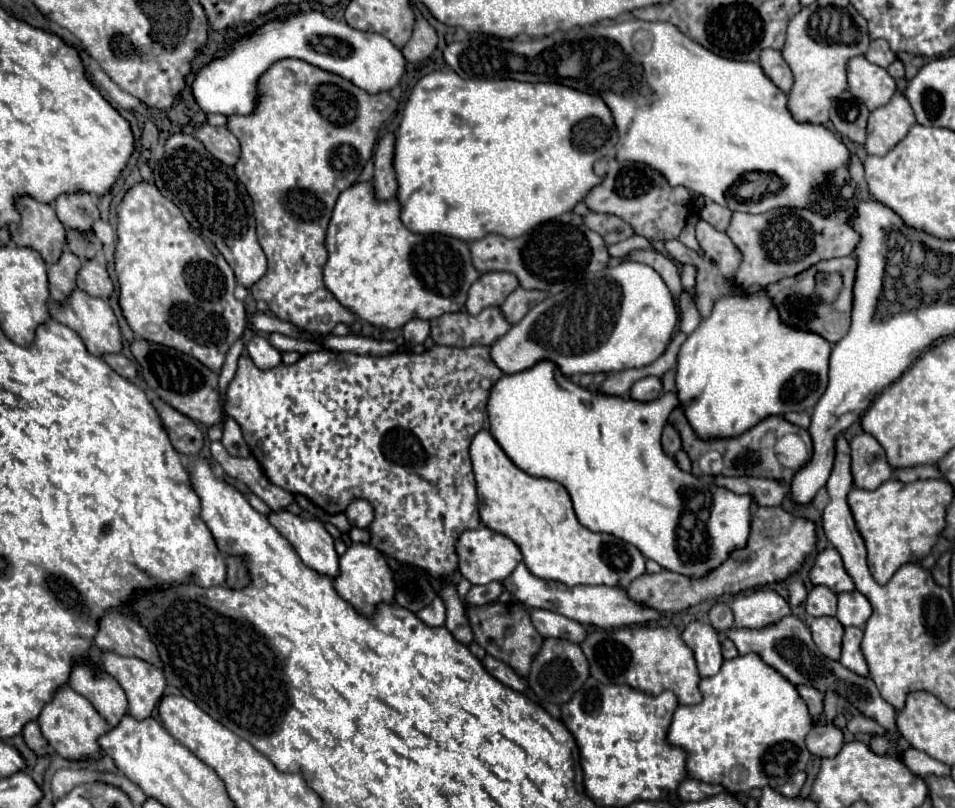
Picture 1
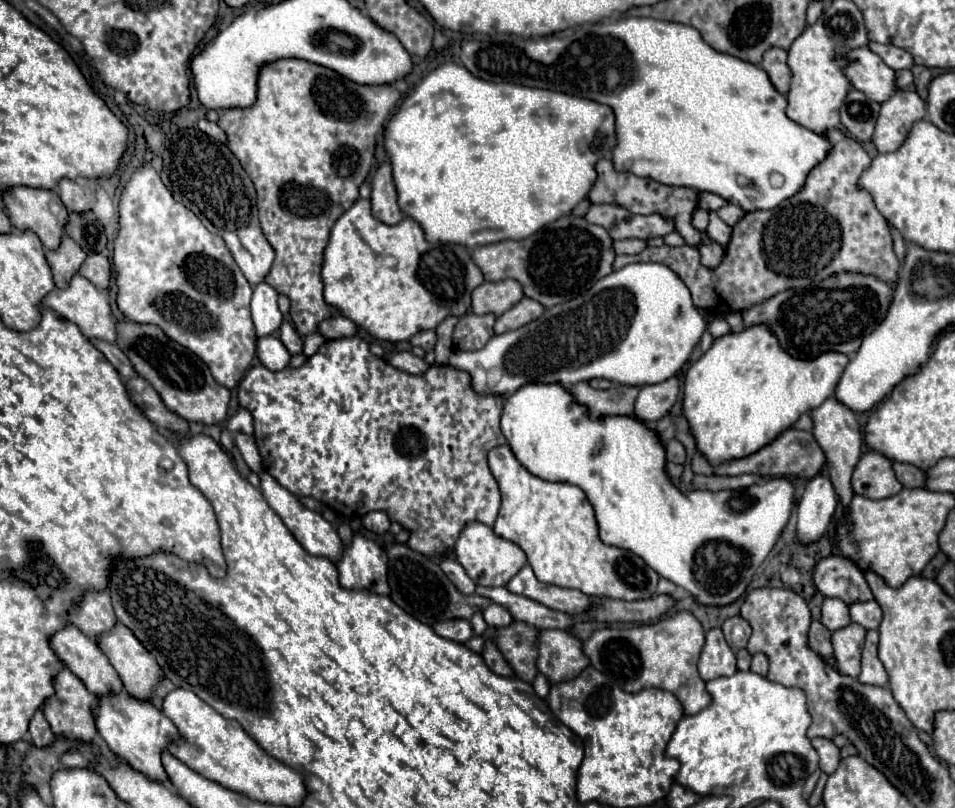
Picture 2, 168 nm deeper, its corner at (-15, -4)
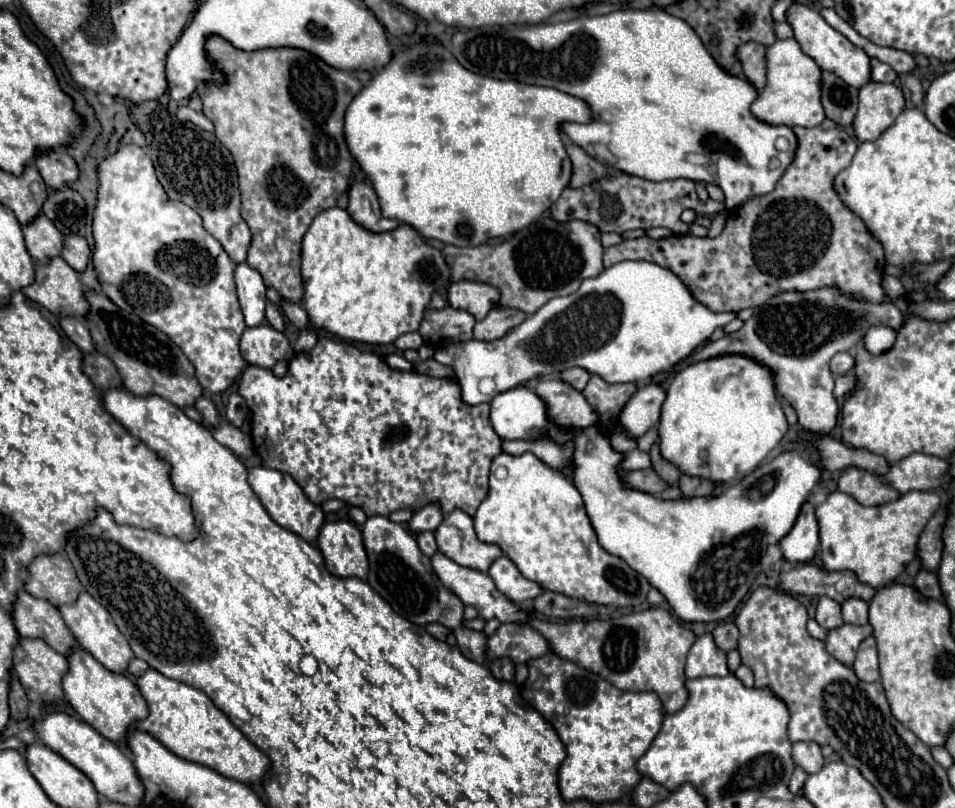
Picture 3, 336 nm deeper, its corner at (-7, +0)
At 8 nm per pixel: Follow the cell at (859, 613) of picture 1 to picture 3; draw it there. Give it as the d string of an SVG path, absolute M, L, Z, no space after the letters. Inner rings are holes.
M847 598L843 604L843 620L847 624L867 624L867 610L869 610L869 604L865 600L859 600L859 598Z

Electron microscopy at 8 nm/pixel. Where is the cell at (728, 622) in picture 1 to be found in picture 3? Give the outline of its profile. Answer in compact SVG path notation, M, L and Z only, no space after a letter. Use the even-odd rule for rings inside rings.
M721 622L721 624L717 624L715 630L713 630L713 638L715 638L715 644L717 644L723 652L729 652L729 650L737 648L739 630L737 630L735 622Z

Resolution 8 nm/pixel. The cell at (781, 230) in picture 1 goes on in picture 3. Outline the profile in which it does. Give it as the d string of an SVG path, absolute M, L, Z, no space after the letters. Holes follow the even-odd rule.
M823 120L815 128L793 128L799 148L795 160L785 170L775 190L767 196L753 198L747 204L733 208L727 212L727 222L723 232L717 238L695 238L695 236L671 236L671 238L637 238L623 240L617 246L605 250L603 264L605 268L623 262L623 260L647 260L655 262L667 270L671 270L679 280L691 290L695 300L707 306L713 312L739 312L743 308L755 308L765 304L767 298L775 296L783 290L815 290L823 286L837 286L843 292L861 294L869 302L881 302L885 298L883 274L885 274L885 254L881 242L867 230L863 220L853 214L839 200L833 180L835 176L851 164L851 156L855 156L857 142L843 132L831 120Z

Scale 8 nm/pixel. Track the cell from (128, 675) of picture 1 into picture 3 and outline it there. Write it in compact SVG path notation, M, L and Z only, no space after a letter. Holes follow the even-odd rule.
M83 592L75 604L61 606L59 612L61 612L67 628L71 630L71 634L77 638L79 646L87 648L87 652L91 652L91 656L95 656L95 660L99 660L105 668L111 668L111 672L127 670L129 662L135 658L131 652L131 646L127 644L127 638L119 632L119 628L115 628L111 614L99 602L95 602L87 592Z

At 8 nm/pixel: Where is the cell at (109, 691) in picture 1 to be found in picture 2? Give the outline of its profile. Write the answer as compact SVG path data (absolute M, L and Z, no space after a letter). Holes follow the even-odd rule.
M67 624L65 628L61 628L59 632L55 632L51 638L49 638L49 646L51 650L65 662L65 666L87 686L89 692L97 694L97 696L103 696L107 692L119 692L121 690L121 680L119 680L119 674L115 672L115 668L109 664L109 660L105 658L105 654L99 650L99 646L87 638L79 628L75 628L73 624Z

